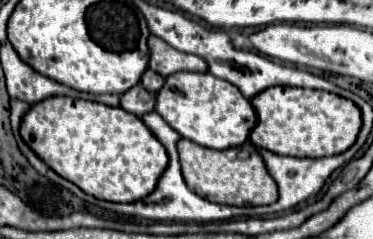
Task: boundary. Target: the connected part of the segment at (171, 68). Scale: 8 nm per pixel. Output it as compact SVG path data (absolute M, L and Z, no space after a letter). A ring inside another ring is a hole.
M150 35L148 37L148 49L150 49L150 63L148 67L164 77L178 73L178 71L208 71L208 65L198 55L182 53L170 47L166 41Z

